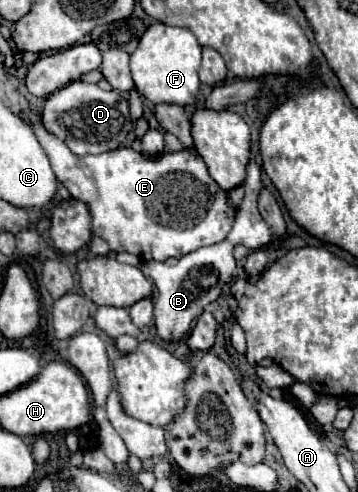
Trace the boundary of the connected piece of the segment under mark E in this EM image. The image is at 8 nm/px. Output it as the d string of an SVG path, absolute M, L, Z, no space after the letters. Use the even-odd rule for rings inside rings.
M22 112L22 120L30 126L50 158L52 170L56 172L58 180L68 188L68 192L84 202L92 216L92 234L106 240L114 252L130 252L136 254L142 262L158 260L164 262L168 258L182 258L202 246L210 246L222 242L232 224L234 224L234 208L228 204L226 192L210 178L208 168L204 166L202 158L192 156L188 150L160 154L156 158L146 158L144 154L124 146L116 150L108 150L102 154L86 154L76 156L70 152L66 142L56 138L42 122L42 116L36 112Z

